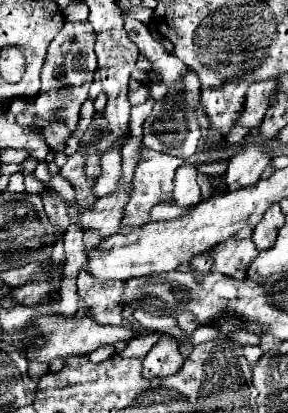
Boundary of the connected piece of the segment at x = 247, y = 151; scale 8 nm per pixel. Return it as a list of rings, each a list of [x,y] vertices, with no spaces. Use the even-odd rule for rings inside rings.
[[[245,144],[239,152],[231,158],[227,168],[227,188],[239,190],[245,186],[257,184],[261,172],[267,168],[271,156],[259,144]]]

